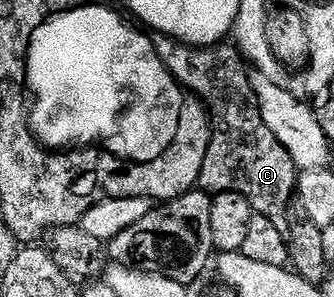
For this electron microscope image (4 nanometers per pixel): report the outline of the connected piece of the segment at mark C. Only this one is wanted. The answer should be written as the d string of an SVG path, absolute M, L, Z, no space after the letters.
M152 32L150 39L173 79L203 102L211 119L209 151L205 151L198 188L208 195L245 195L258 216L267 217L277 231L286 234L289 206L297 193L297 170L289 151L277 143L277 135L261 119L242 52L234 44L196 47L157 32Z

